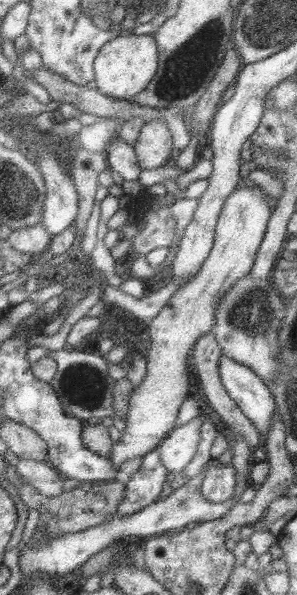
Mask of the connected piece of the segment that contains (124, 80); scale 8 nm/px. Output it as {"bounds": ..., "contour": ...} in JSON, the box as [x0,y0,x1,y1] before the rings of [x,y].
{"bounds":[96,35,159,99],"contour":[[[153,35],[117,36],[102,48],[96,60],[97,88],[113,98],[125,99],[139,95],[159,70],[159,45]]]}

